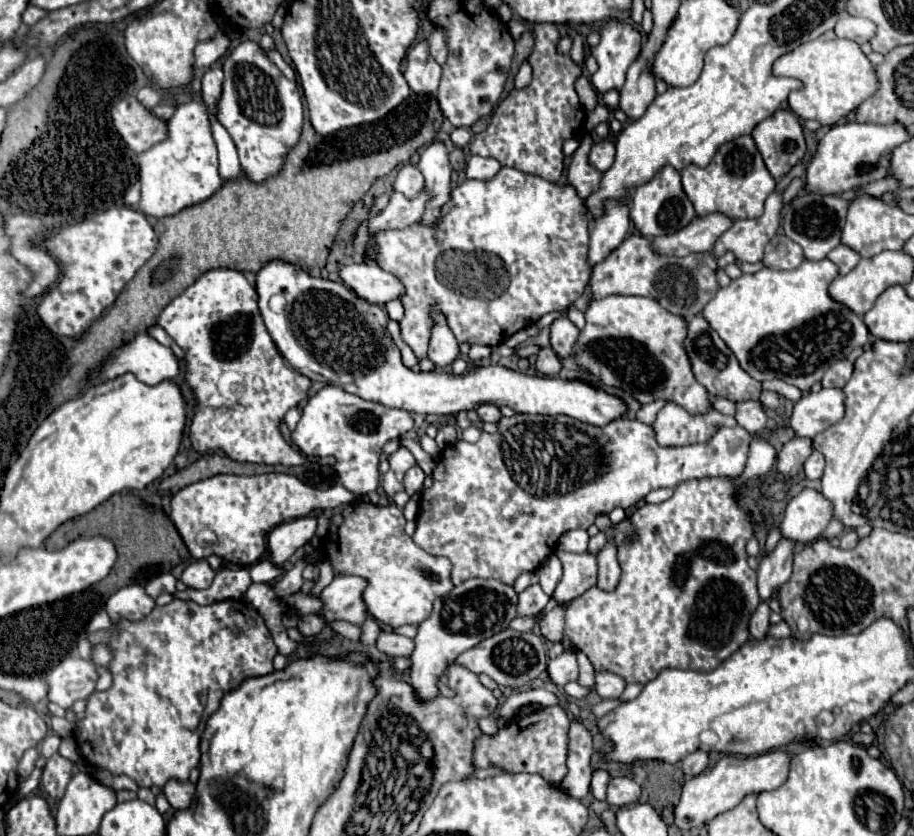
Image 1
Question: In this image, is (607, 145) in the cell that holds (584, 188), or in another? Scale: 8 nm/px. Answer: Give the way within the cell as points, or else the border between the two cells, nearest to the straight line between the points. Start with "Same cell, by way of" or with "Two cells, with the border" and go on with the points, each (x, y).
Two cells, with the border (594, 144), (591, 148), (591, 151), (589, 152), (588, 163), (591, 164), (593, 168), (596, 168), (596, 171), (602, 173)

